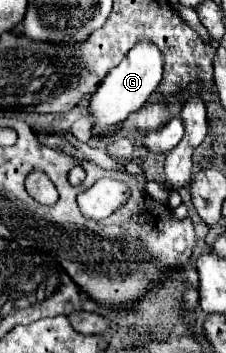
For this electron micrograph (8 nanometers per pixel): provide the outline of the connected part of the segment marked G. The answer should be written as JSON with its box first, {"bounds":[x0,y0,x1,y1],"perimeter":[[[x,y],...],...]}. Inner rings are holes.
{"bounds":[88,43,162,137],"perimeter":[[[138,43],[124,61],[110,71],[110,75],[104,79],[102,87],[92,95],[88,111],[94,119],[92,125],[92,137],[110,137],[122,127],[122,123],[142,107],[148,97],[154,93],[162,79],[162,53],[154,43]]]}

